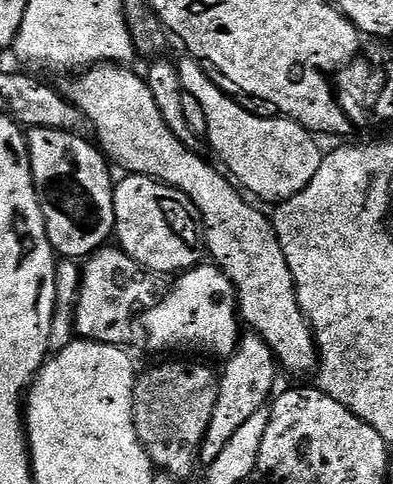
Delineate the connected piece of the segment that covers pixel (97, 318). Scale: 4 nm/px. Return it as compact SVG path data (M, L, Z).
M102 248L92 255L84 263L81 270L81 290L78 292L76 309L73 312L75 334L78 339L91 342L103 342L106 344L124 347L125 342L133 338L133 317L140 315L146 308L154 305L153 286L148 282L146 271L138 266L132 258L125 255L120 248Z

